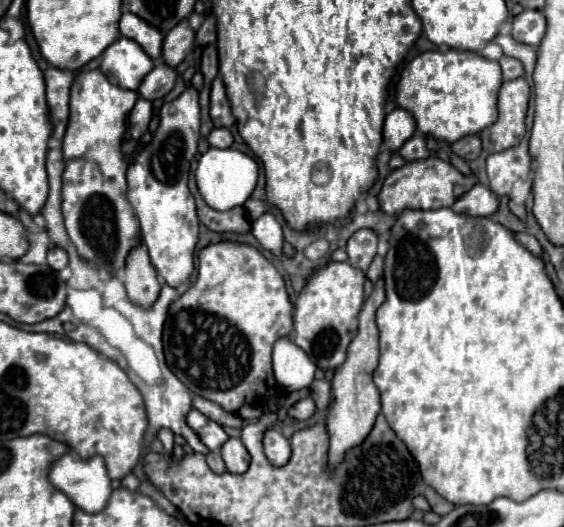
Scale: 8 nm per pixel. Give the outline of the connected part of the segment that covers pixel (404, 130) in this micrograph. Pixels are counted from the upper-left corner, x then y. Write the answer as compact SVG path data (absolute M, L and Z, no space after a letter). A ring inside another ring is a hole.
M396 107L394 111L390 111L386 115L386 121L384 121L384 145L390 151L398 151L400 145L408 137L412 137L414 133L416 133L416 121L406 109Z

